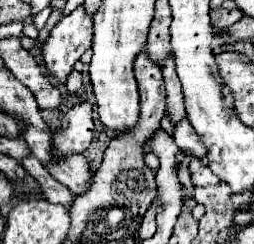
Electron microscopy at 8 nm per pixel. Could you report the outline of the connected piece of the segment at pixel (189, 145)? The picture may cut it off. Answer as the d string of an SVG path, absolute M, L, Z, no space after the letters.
M183 119L179 125L175 125L175 135L173 135L175 143L179 149L183 149L185 153L191 153L193 157L203 159L207 155L207 149L203 145L203 141L199 139L199 135L193 131L191 123L187 119Z

